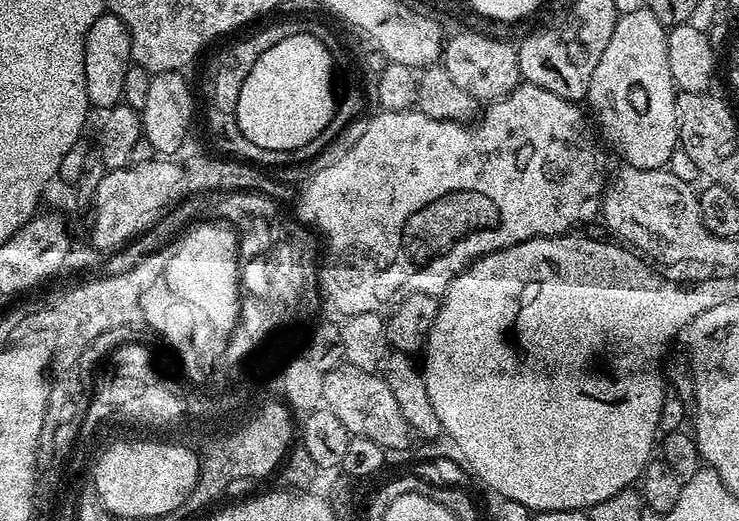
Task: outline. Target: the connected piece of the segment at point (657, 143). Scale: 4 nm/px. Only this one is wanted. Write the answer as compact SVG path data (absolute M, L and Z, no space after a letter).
M643 7L643 8L639 8L639 9L638 9L638 10L634 10L634 11L633 11L633 12L626 12L626 13L623 13L623 15L621 15L621 17L620 17L620 19L619 19L619 20L617 20L617 21L616 21L616 25L615 25L615 26L614 26L614 35L612 35L612 37L611 37L611 38L610 38L610 43L608 43L608 44L607 44L607 45L606 45L606 50L605 50L605 52L603 52L603 54L602 54L602 59L600 59L600 60L599 60L599 61L598 61L598 67L596 67L596 69L595 69L595 70L594 70L594 78L590 78L590 90L589 90L589 91L588 91L588 95L587 95L587 97L586 97L586 104L587 104L587 107L588 107L588 108L589 108L589 109L590 109L590 112L591 112L591 108L590 108L590 107L592 107L592 112L593 112L593 113L592 113L592 112L591 112L591 115L592 115L592 116L593 116L593 117L594 117L594 120L595 120L595 116L594 116L594 115L596 115L596 120L597 120L597 121L596 121L596 120L595 120L595 123L596 123L596 124L597 124L597 125L598 125L598 128L599 128L599 124L598 124L598 123L600 123L600 128L601 128L601 130L602 130L602 131L604 131L604 136L605 136L605 138L606 138L606 139L608 139L608 140L609 140L609 142L610 142L610 143L612 143L612 148L613 148L613 150L614 150L614 151L616 151L616 152L617 152L617 154L618 154L618 155L620 155L620 156L621 156L621 158L622 158L622 159L624 159L624 160L621 160L621 161L623 161L623 163L624 163L624 164L625 164L625 165L627 165L627 167L629 167L629 168L662 168L662 167L665 167L665 165L667 165L667 164L668 164L668 163L669 163L669 161L671 161L671 158L672 158L672 153L673 153L673 152L675 152L675 151L677 151L677 148L678 148L678 141L679 141L679 139L680 139L680 126L679 126L679 124L678 124L678 123L677 123L677 113L676 113L676 98L677 98L677 95L678 95L678 89L677 89L677 86L676 86L676 84L675 84L675 82L674 82L674 81L673 81L673 80L672 80L672 75L671 75L671 74L670 74L670 62L669 62L669 61L668 61L668 51L667 51L667 50L666 50L666 38L667 38L667 37L668 37L668 34L667 34L667 31L666 31L666 29L665 29L665 27L664 27L664 25L662 25L662 24L660 24L660 23L659 23L659 22L658 22L658 18L654 18L654 14L650 14L650 10L649 10L649 9L648 9L648 8L645 8L645 7Z

